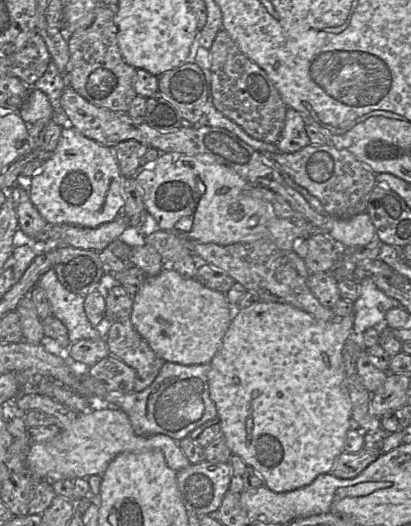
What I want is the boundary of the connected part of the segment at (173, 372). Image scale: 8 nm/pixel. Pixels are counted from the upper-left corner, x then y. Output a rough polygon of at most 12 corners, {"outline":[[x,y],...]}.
{"outline":[[165,362],[148,388],[108,391],[90,409],[121,409],[137,435],[180,441],[218,416],[210,364]]}

